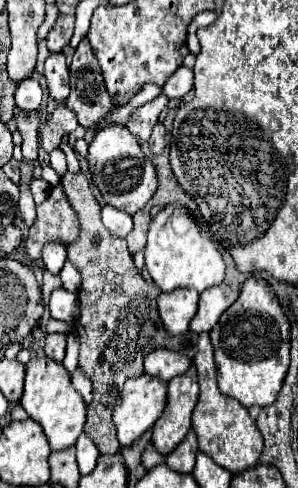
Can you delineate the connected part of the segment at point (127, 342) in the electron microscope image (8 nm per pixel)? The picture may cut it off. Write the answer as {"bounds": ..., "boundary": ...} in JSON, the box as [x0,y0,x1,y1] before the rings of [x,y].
{"bounds":[60,173,198,455],"boundary":[[[66,173],[60,179],[72,207],[78,213],[80,219],[80,237],[74,245],[68,245],[68,259],[78,267],[78,271],[82,273],[82,287],[78,293],[80,299],[80,317],[76,321],[76,333],[80,339],[80,369],[84,371],[84,375],[92,381],[92,403],[88,407],[88,417],[86,417],[86,425],[84,425],[84,433],[94,441],[94,445],[98,447],[100,455],[114,455],[120,451],[118,439],[116,439],[116,427],[110,421],[112,417],[112,409],[116,399],[122,393],[122,385],[126,379],[136,379],[140,377],[142,371],[142,363],[144,357],[152,351],[152,349],[172,349],[172,351],[180,351],[184,355],[188,355],[190,359],[196,355],[196,341],[198,335],[194,331],[186,331],[184,335],[170,335],[156,311],[156,297],[160,295],[160,289],[154,283],[148,283],[138,269],[134,267],[134,259],[128,253],[126,241],[118,239],[118,237],[110,237],[108,231],[104,229],[102,221],[100,221],[100,205],[94,199],[92,191],[90,191],[90,183],[86,179],[86,175],[74,175],[74,173]]]}

